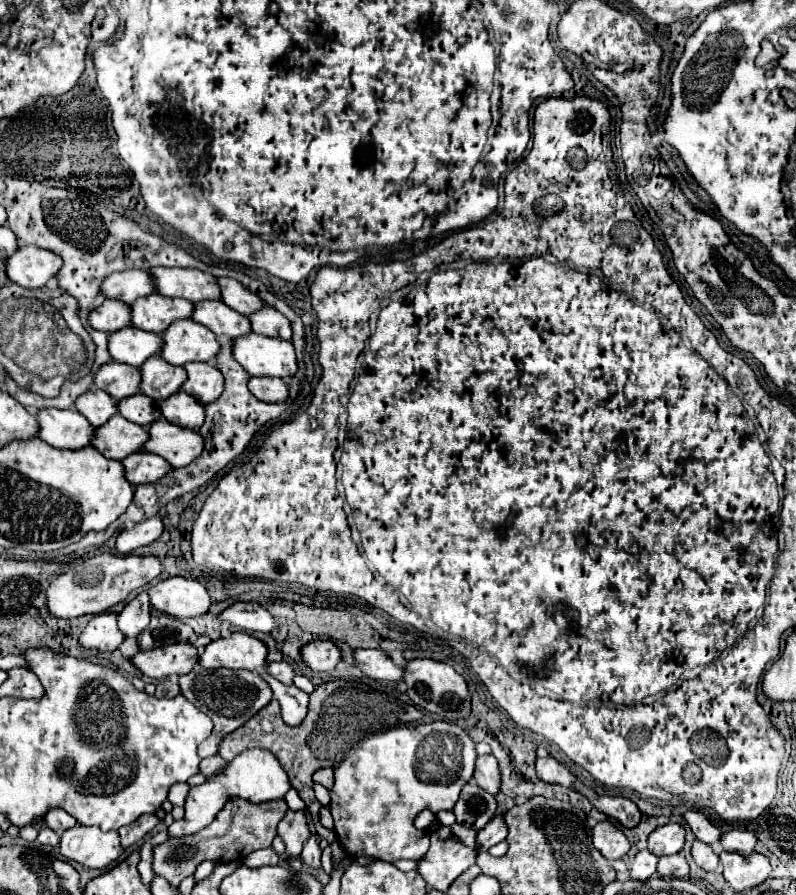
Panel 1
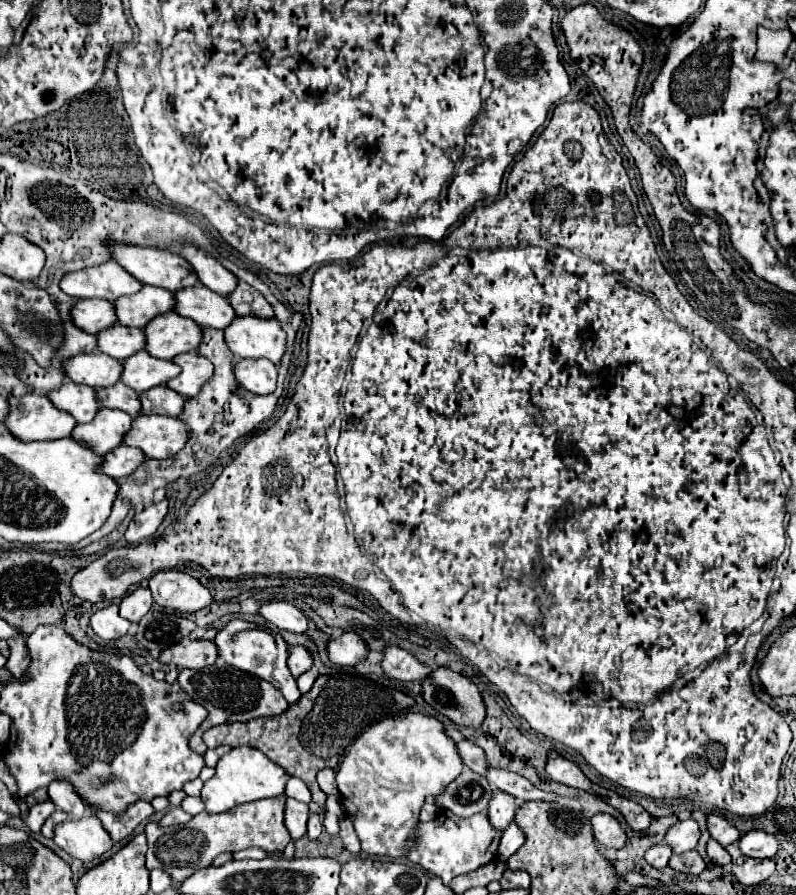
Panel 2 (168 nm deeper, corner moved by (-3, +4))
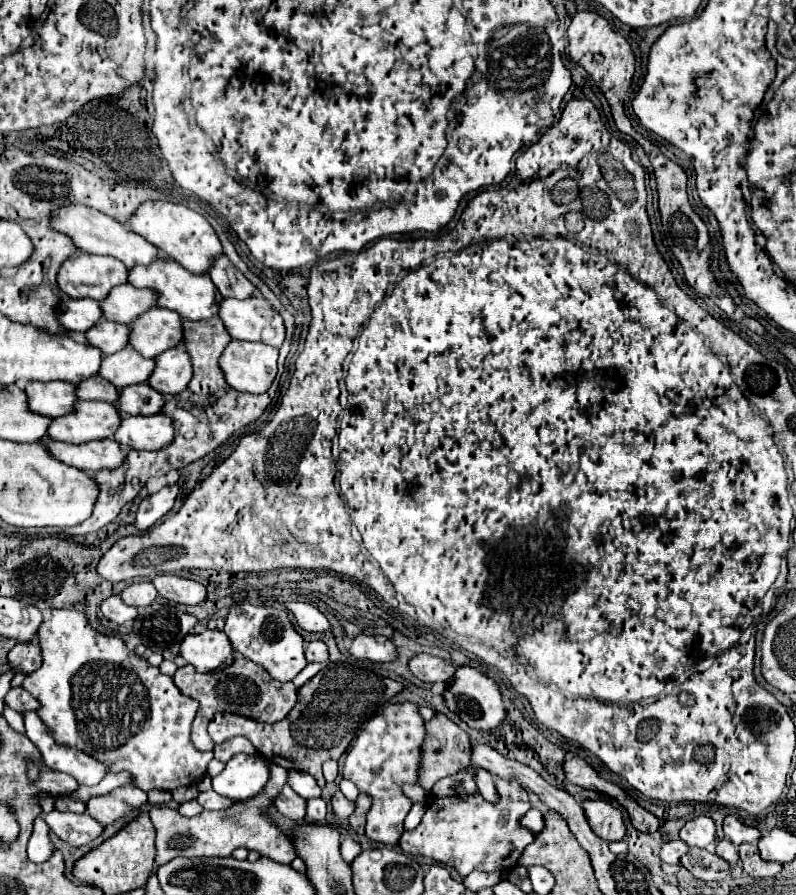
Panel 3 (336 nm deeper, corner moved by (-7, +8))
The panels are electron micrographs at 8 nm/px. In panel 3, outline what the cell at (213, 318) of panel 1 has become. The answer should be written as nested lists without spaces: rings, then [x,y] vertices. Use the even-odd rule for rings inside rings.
[[[161,257],[159,261],[147,265],[147,267],[135,267],[129,271],[129,283],[139,289],[155,289],[159,291],[157,307],[171,309],[179,313],[183,319],[211,319],[219,315],[219,289],[215,289],[215,283],[209,275],[193,275],[187,269],[183,269],[177,261]]]

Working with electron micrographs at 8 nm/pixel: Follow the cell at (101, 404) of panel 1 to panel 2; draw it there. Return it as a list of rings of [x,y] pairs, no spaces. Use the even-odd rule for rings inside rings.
[[[63,381],[59,389],[47,393],[47,399],[57,409],[65,409],[67,413],[71,413],[71,417],[77,423],[91,421],[99,411],[99,403],[95,399],[95,389],[91,389],[87,385],[77,385],[73,381]]]

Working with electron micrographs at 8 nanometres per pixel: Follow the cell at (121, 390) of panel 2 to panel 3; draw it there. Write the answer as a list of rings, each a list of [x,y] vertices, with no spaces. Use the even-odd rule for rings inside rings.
[[[91,377],[87,381],[81,381],[77,385],[77,389],[79,389],[79,399],[105,401],[105,403],[111,403],[111,405],[115,405],[117,399],[119,399],[119,389],[103,377]]]

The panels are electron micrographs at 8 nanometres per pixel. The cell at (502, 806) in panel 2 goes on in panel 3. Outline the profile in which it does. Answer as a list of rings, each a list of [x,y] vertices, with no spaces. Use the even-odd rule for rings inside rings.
[[[479,769],[477,773],[477,785],[479,785],[479,793],[483,795],[485,801],[497,801],[499,799],[499,791],[495,787],[495,781],[493,781],[493,775],[487,773],[485,769]]]

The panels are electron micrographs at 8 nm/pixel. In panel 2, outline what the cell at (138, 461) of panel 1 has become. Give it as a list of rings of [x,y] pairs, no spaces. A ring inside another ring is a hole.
[[[119,445],[119,449],[113,449],[111,453],[103,455],[103,465],[99,465],[99,469],[103,469],[103,473],[107,473],[113,479],[121,479],[131,475],[143,463],[143,459],[143,451]]]

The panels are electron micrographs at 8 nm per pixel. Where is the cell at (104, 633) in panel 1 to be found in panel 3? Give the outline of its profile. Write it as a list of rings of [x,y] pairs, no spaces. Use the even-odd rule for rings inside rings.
[[[119,595],[105,599],[105,601],[101,603],[101,611],[103,611],[103,615],[105,615],[111,623],[115,623],[115,625],[123,625],[123,623],[133,621],[133,619],[137,617],[137,609],[131,609],[131,607],[123,605],[123,601],[121,601]]]

